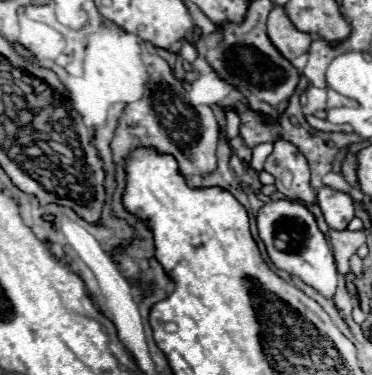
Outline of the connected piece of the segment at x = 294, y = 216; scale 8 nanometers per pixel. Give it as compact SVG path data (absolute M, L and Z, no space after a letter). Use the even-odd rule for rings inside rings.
M291 200L267 202L257 214L257 228L271 262L279 270L285 270L291 276L301 278L305 284L313 286L325 298L333 298L337 288L337 270L333 264L335 260L331 256L325 236L317 228L313 214L303 202L291 202Z

